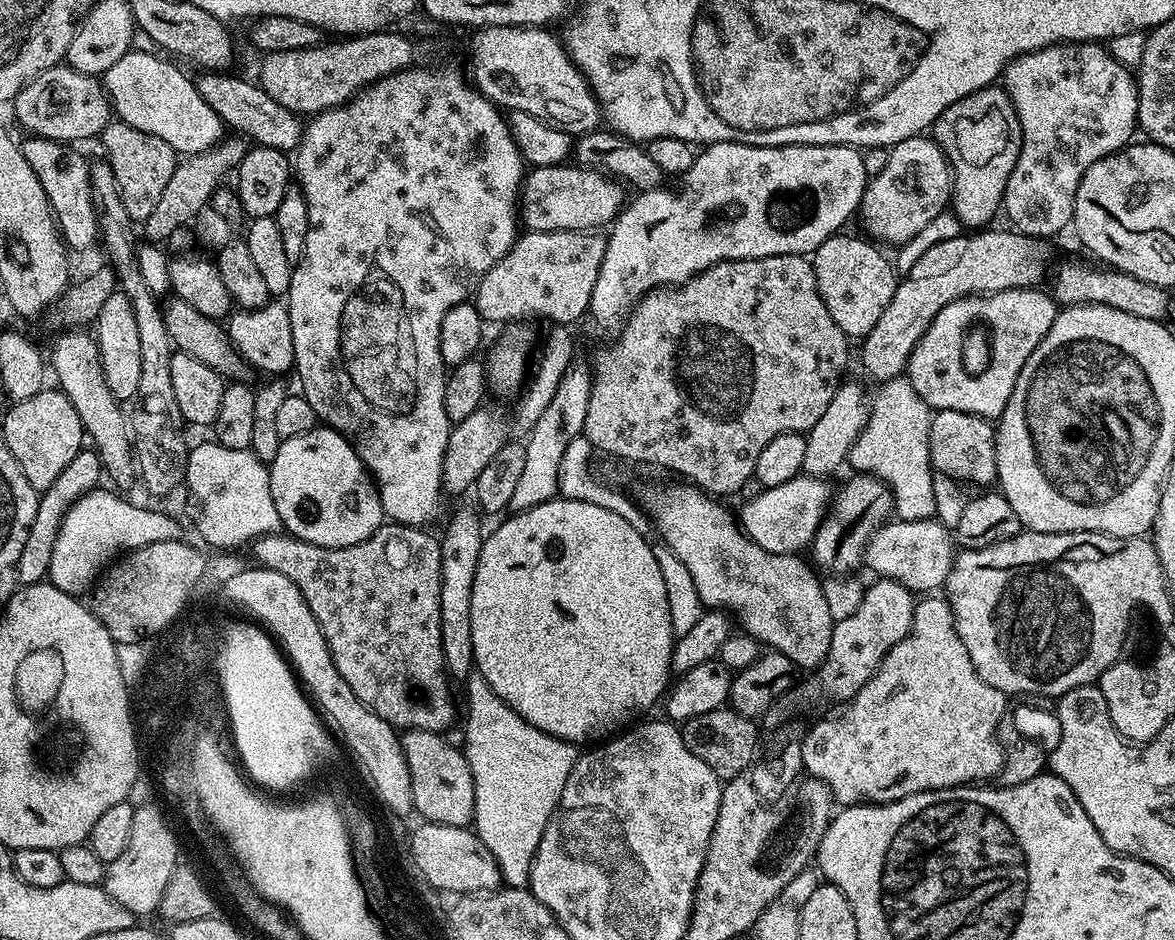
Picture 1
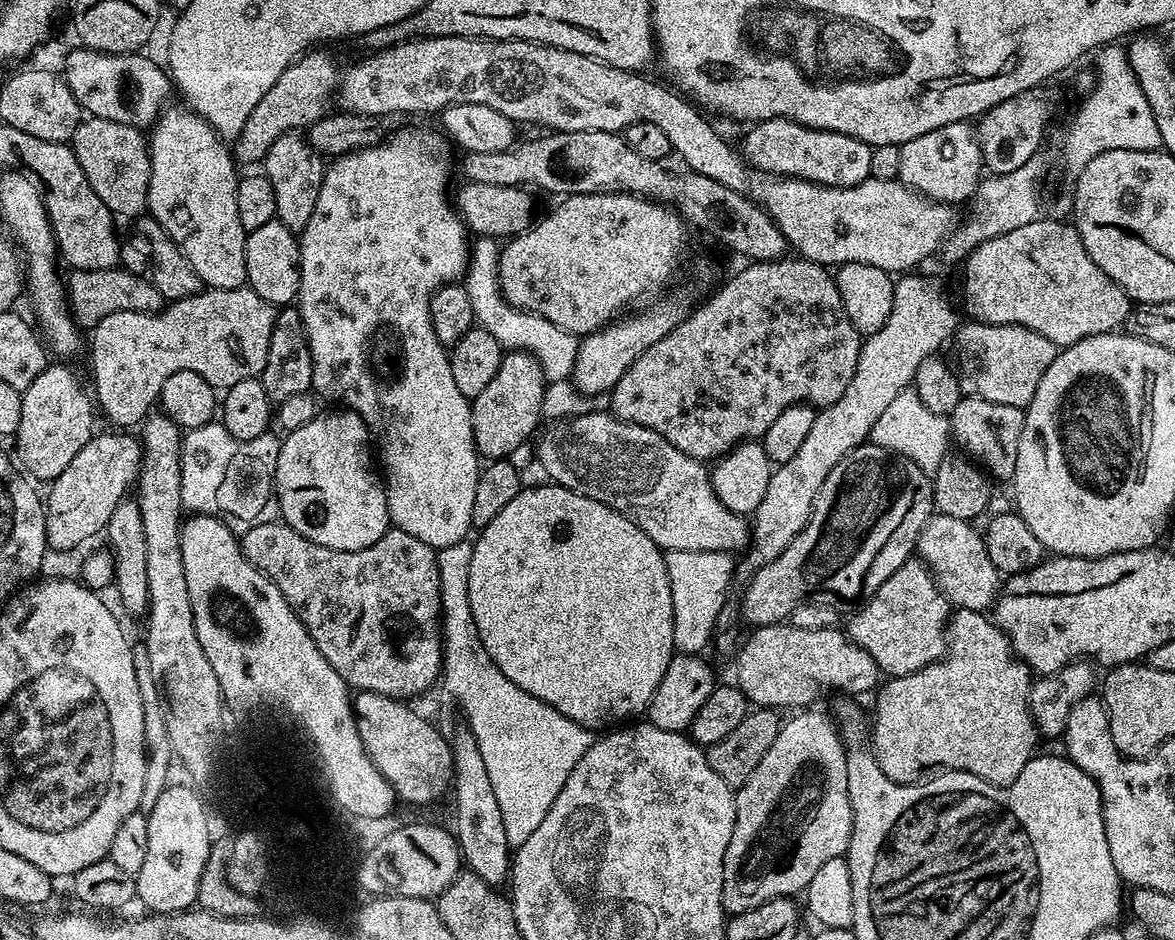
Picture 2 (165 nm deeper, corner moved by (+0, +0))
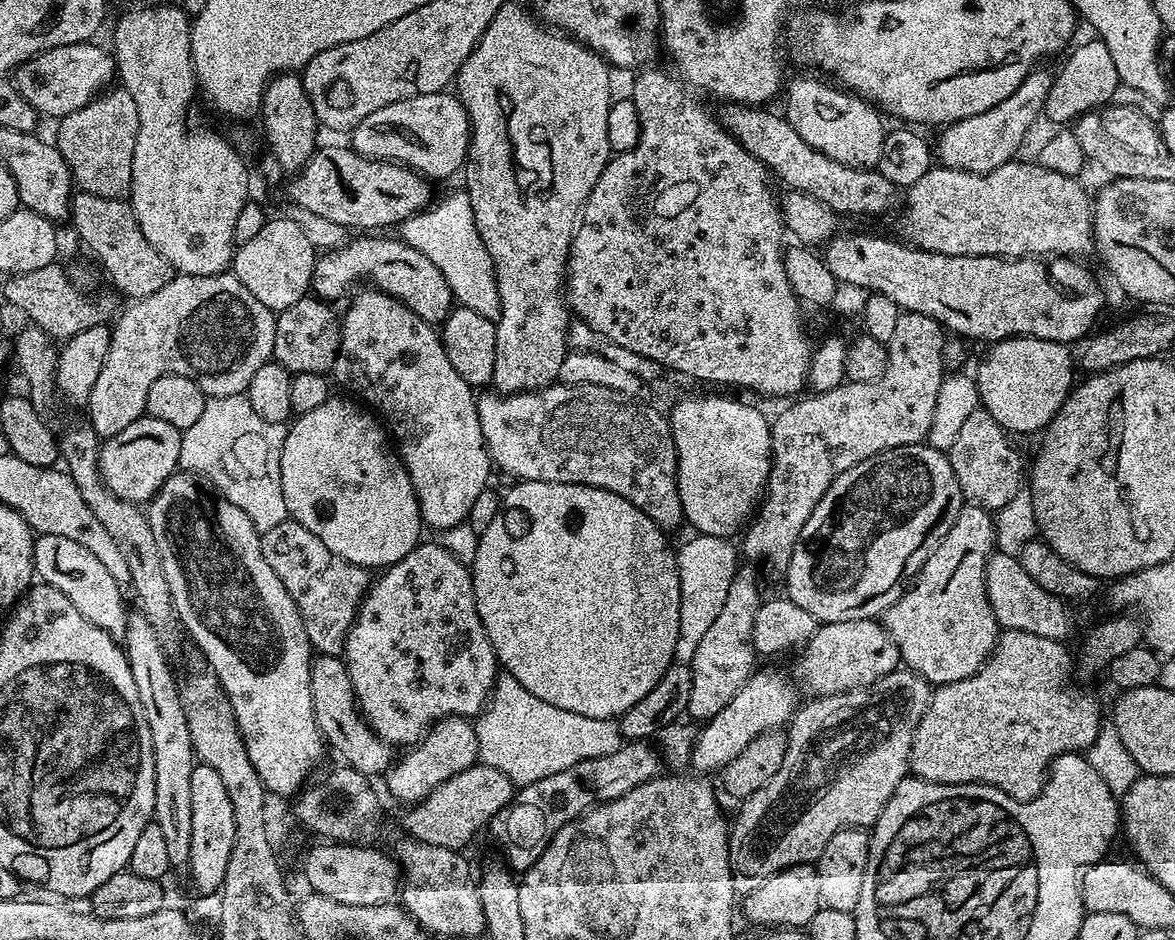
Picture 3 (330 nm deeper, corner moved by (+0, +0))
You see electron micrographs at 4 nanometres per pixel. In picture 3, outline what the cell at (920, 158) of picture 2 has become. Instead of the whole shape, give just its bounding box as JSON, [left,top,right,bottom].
[934,71,1053,172]

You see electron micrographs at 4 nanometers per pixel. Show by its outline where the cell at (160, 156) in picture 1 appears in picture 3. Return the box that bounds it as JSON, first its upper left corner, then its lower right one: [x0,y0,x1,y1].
[54,86,138,200]

